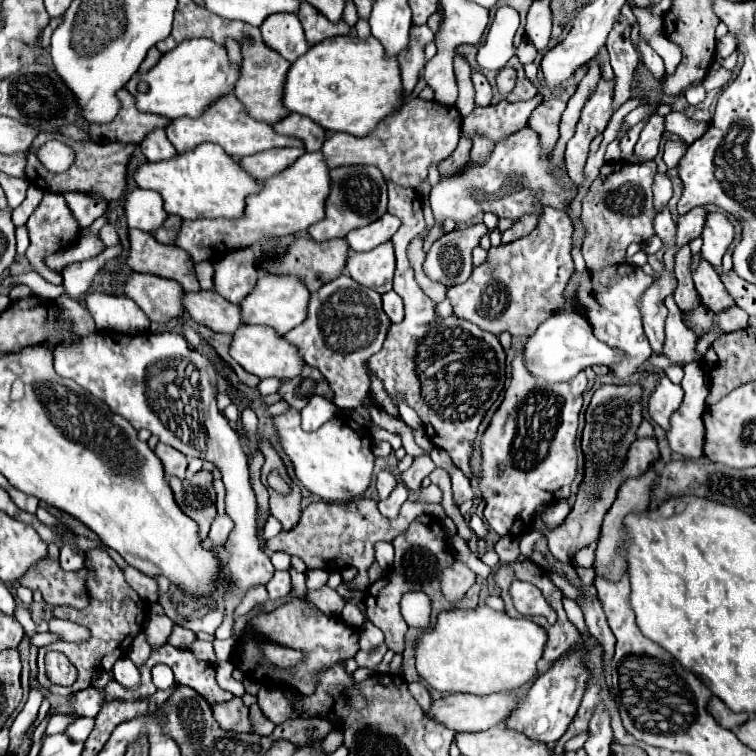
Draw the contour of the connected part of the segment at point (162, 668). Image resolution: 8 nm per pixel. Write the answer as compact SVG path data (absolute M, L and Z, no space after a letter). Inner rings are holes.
M156 665L152 669L152 681L156 685L156 689L168 689L174 685L174 675L170 671L170 667L166 665Z

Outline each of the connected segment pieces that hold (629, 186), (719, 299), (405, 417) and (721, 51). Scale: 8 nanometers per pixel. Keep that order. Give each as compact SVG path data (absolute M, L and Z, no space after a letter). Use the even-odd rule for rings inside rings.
M620 163L602 185L590 185L582 199L582 223L586 237L582 255L588 271L600 271L612 263L624 263L626 247L630 243L644 243L654 237L656 207L652 201L652 181L656 175L656 163Z
M704 259L700 261L698 269L692 275L696 291L702 299L702 303L706 307L710 307L714 313L722 313L728 311L730 307L734 307L734 299L732 295L726 291L726 287L720 281L720 275L714 271L714 267L710 267L710 263L706 263Z
M402 403L398 409L400 409L400 419L402 419L410 429L422 429L422 421L418 419L418 415L416 415L406 403Z
M724 35L718 43L716 43L716 55L720 55L720 57L728 57L728 55L732 55L736 51L736 39L734 39L734 35Z

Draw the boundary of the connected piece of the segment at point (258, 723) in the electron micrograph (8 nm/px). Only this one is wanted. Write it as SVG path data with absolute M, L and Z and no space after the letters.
M256 703L250 705L250 723L252 723L252 733L256 735L270 735L274 731L274 723L260 713Z

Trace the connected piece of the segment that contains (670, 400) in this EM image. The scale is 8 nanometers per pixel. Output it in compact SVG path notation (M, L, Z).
M662 377L650 395L648 411L652 421L656 421L662 429L670 429L670 417L682 403L682 387L674 385L668 377Z

